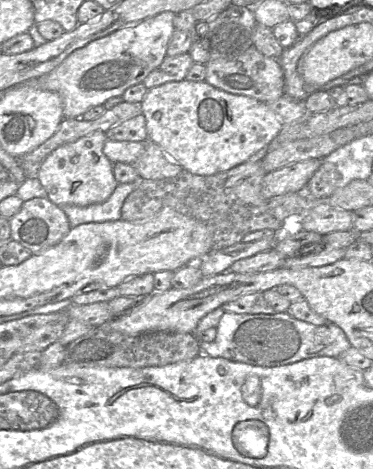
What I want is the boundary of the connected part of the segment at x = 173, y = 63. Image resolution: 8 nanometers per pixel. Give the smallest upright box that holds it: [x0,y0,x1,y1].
[142,53,193,90]

